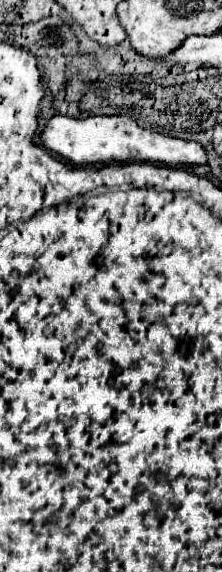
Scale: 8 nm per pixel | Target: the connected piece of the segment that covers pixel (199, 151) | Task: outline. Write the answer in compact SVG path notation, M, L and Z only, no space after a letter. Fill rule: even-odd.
M54 115L40 133L44 149L64 157L74 165L108 165L108 163L164 163L164 165L204 165L206 153L200 143L164 137L138 127L130 117L88 117L72 119Z

